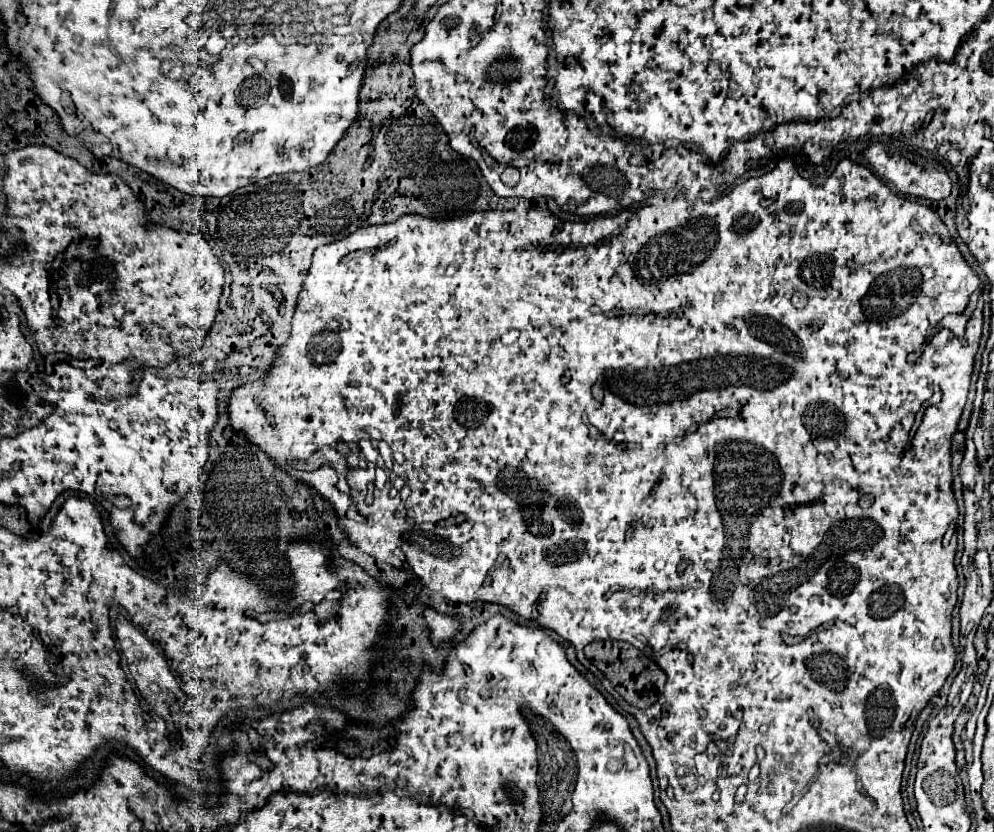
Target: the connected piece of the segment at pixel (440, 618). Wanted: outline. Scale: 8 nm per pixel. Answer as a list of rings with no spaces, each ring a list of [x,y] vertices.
[[[426,610],[424,618],[428,620],[428,626],[432,630],[432,642],[434,644],[450,640],[458,630],[458,622],[452,616],[444,616],[444,614],[438,614],[434,610]]]

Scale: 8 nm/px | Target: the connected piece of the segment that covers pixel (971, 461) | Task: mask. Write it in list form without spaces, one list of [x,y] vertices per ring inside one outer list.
[[[968,438],[966,440],[966,454],[964,454],[964,460],[960,466],[960,478],[962,478],[966,490],[972,490],[976,484],[974,472],[976,472],[976,448],[974,448],[972,438]]]

